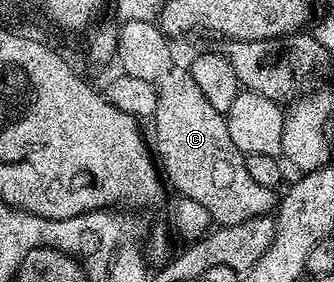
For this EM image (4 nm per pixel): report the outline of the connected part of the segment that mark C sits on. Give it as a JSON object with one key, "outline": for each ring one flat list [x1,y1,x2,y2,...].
{"outline":[[124,21,119,24,120,31,115,32,115,62,120,62,119,70,130,77,142,77,142,81,150,81,156,87,158,105,154,116,156,123,156,143,154,139,154,155,162,168,165,180,177,192,177,196,198,201,206,213,210,213,213,224,229,227,242,221,250,221,259,215,267,215,277,206,278,195,271,187,258,185,250,177,244,164,244,154,230,141,230,133,225,116,206,101,206,96,198,90,191,70,187,66,179,67,172,51,168,48,169,36,160,30,155,22]]}

